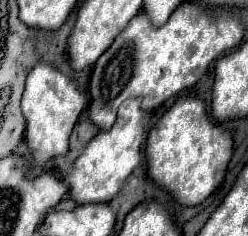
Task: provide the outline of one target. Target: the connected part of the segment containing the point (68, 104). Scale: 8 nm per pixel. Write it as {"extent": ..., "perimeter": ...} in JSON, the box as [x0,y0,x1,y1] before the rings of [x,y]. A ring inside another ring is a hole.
{"extent":[21,63,87,167],"perimeter":[[[37,63],[35,65],[31,75],[27,77],[27,85],[25,85],[23,101],[21,101],[21,109],[23,109],[23,115],[27,119],[25,143],[33,153],[31,167],[43,165],[49,159],[61,157],[69,151],[71,131],[73,131],[81,111],[85,109],[85,105],[87,105],[87,99],[77,89],[73,79],[59,73],[49,63]]]}

